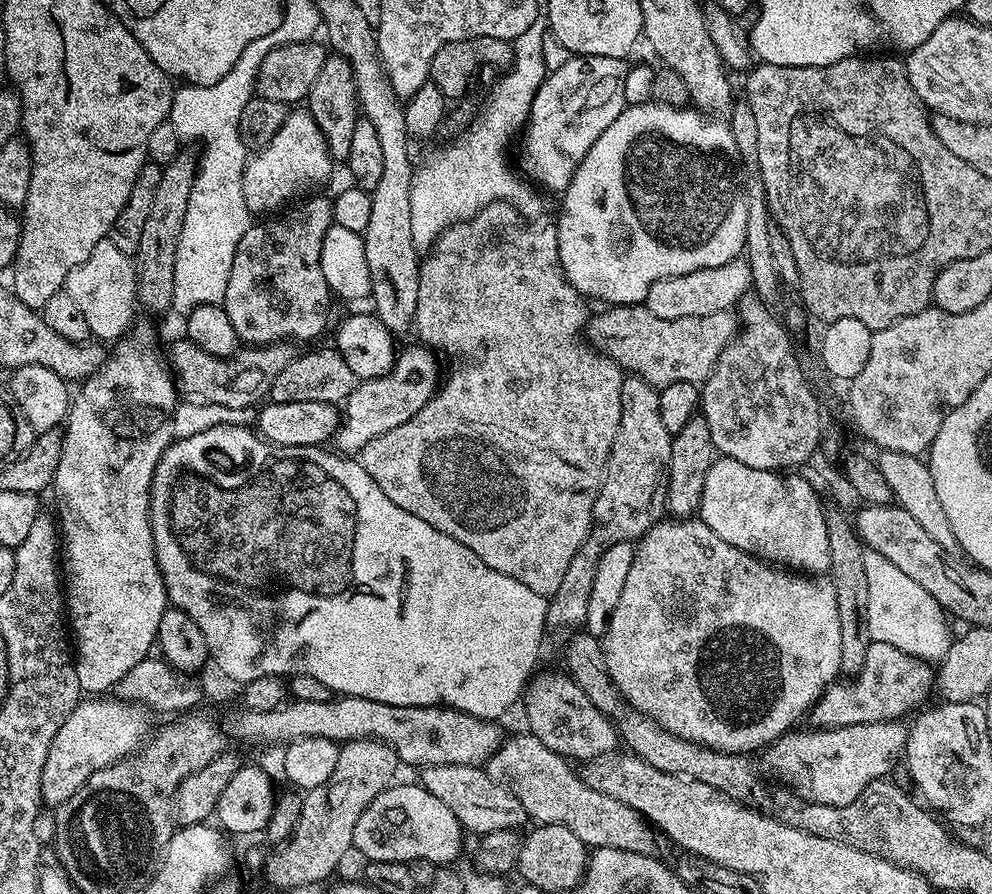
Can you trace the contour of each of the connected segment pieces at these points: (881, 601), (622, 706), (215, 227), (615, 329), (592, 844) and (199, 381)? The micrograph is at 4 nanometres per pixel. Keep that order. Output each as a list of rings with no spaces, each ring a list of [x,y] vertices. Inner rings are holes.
[[[865,551],[866,582],[868,584],[868,605],[866,619],[870,622],[870,638],[878,642],[887,642],[890,646],[898,646],[919,660],[939,662],[950,650],[954,632],[948,629],[950,623],[940,603],[937,602],[910,574],[898,570],[890,558],[884,558],[877,552]]]
[[[586,630],[573,632],[563,648],[565,664],[563,667],[567,675],[571,676],[574,682],[578,682],[582,690],[586,690],[586,698],[590,698],[590,702],[594,702],[594,706],[602,710],[602,714],[616,725],[619,739],[623,743],[624,740],[628,743],[627,751],[631,755],[640,756],[652,766],[658,766],[658,770],[666,770],[668,774],[706,782],[706,786],[714,786],[714,790],[722,790],[722,794],[735,800],[764,806],[760,804],[767,802],[768,792],[760,785],[760,776],[756,773],[756,764],[752,761],[751,755],[719,752],[713,748],[707,748],[705,744],[683,740],[670,734],[670,730],[658,726],[658,722],[654,722],[649,716],[643,716],[639,710],[630,707],[621,692],[612,684],[610,670],[606,666],[603,643]]]
[[[212,116],[202,121],[200,136],[204,139],[204,157],[201,155],[198,160],[190,206],[186,206],[186,222],[182,222],[182,238],[178,238],[173,313],[187,314],[203,304],[223,305],[235,252],[242,236],[254,223],[254,216],[243,198],[243,174],[250,149],[242,142],[237,117]]]
[[[618,304],[603,310],[588,322],[586,336],[592,347],[605,352],[625,373],[641,376],[657,390],[674,382],[703,385],[722,350],[726,350],[738,332],[738,320],[731,311],[671,320],[650,314],[644,304]]]
[[[531,734],[509,735],[498,751],[487,762],[486,771],[494,782],[510,791],[522,802],[529,817],[537,825],[557,824],[578,834],[578,838],[589,849],[613,848],[630,850],[634,854],[651,856],[657,850],[657,829],[644,816],[630,806],[586,786],[583,775],[576,772],[565,757],[559,756],[550,746],[542,746],[538,738]]]
[[[187,338],[176,340],[166,352],[170,371],[175,379],[179,395],[185,401],[197,404],[217,404],[233,410],[259,405],[271,393],[274,378],[290,366],[294,355],[293,345],[288,342],[241,346],[230,357],[206,354],[198,345]]]

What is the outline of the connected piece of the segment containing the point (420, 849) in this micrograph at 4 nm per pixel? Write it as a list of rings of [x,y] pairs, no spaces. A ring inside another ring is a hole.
[[[393,783],[391,788],[387,788],[374,802],[370,802],[368,811],[358,818],[358,826],[354,826],[354,838],[352,839],[353,849],[364,855],[365,861],[377,860],[378,862],[402,862],[409,863],[414,859],[426,858],[437,866],[448,866],[460,856],[460,851],[464,848],[466,833],[460,827],[458,818],[454,818],[450,806],[444,805],[441,800],[434,798],[430,790],[421,788],[419,783],[400,784]]]

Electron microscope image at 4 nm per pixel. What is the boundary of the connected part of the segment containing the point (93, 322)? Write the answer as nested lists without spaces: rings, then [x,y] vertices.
[[[110,238],[98,242],[98,246],[90,250],[86,262],[74,266],[74,270],[66,274],[63,291],[68,292],[70,298],[74,298],[74,303],[82,309],[88,331],[97,341],[119,340],[137,319],[136,266],[133,257],[122,254],[122,250],[118,250]]]

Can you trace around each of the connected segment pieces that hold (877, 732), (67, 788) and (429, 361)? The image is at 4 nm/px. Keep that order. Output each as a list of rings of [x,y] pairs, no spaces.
[[[883,720],[882,722],[870,722],[869,724],[855,724],[854,726],[842,726],[841,728],[822,728],[819,726],[813,727],[813,732],[799,732],[793,730],[779,736],[772,744],[769,744],[766,751],[763,753],[764,764],[777,776],[781,785],[787,786],[792,789],[796,795],[809,800],[811,804],[825,804],[826,806],[846,806],[850,802],[854,802],[854,798],[858,798],[858,794],[862,794],[862,790],[866,790],[866,786],[870,786],[870,782],[875,780],[885,779],[889,775],[888,771],[895,766],[896,763],[901,763],[904,755],[904,748],[908,745],[908,731],[909,725],[901,722],[900,720]]]
[[[84,698],[76,709],[58,726],[54,742],[50,742],[50,754],[46,754],[46,766],[42,766],[40,797],[45,805],[64,804],[72,793],[79,790],[98,770],[131,756],[149,739],[149,709],[131,700],[111,698]]]
[[[415,346],[399,353],[396,364],[385,376],[373,380],[362,380],[342,404],[342,419],[336,430],[334,444],[341,453],[358,454],[366,442],[374,442],[382,434],[410,422],[426,402],[430,402],[442,380],[437,353],[427,346]]]

